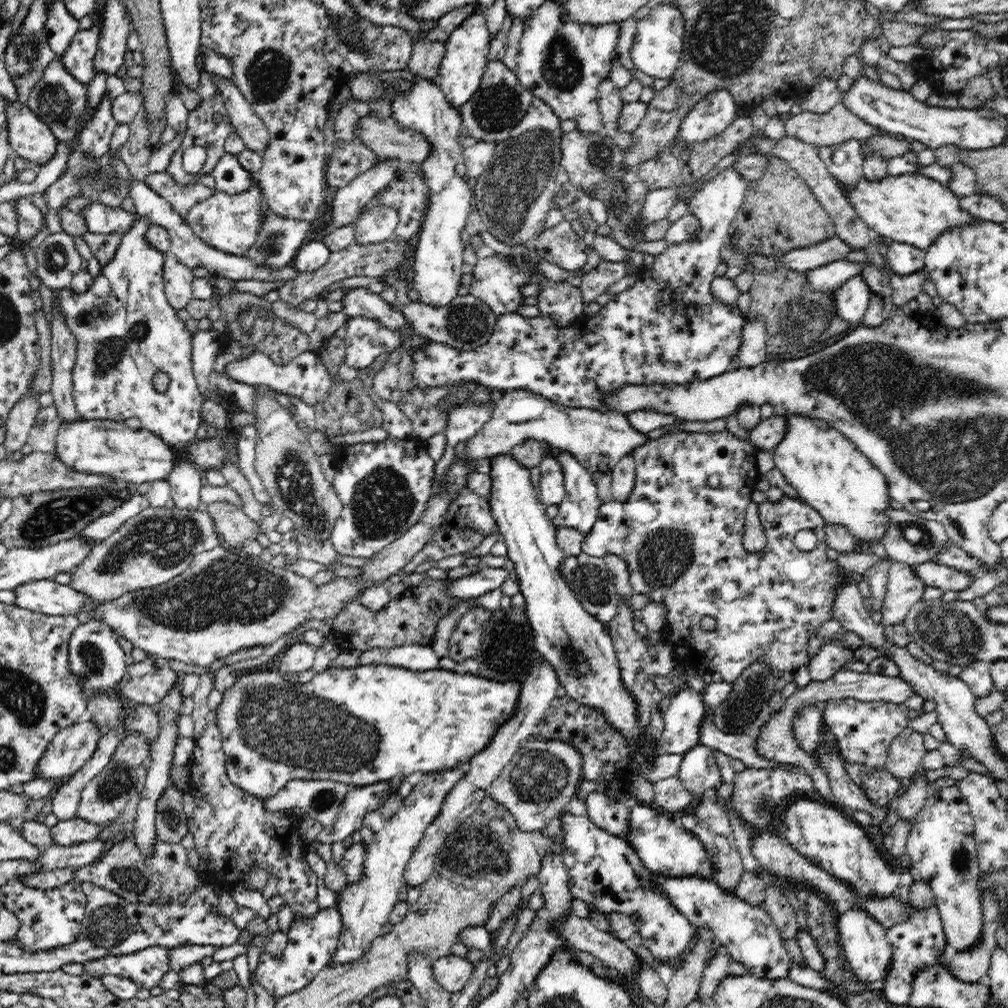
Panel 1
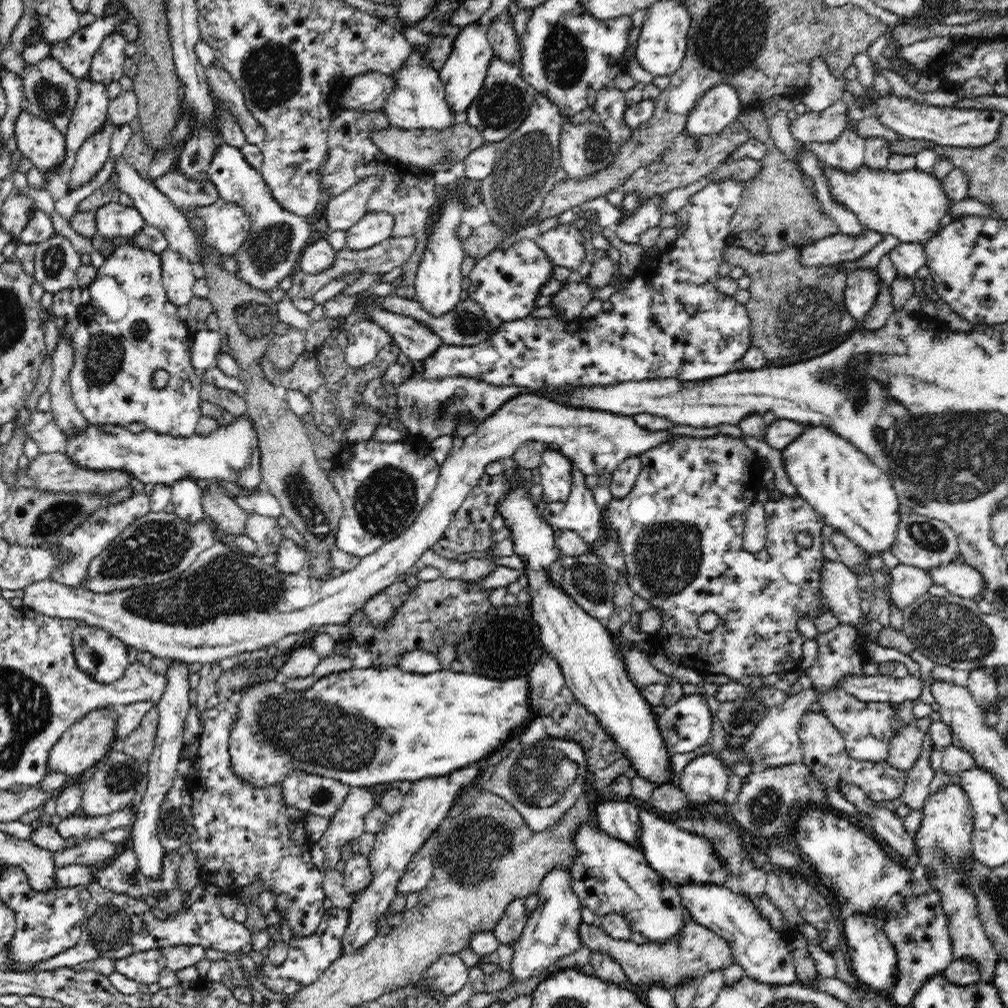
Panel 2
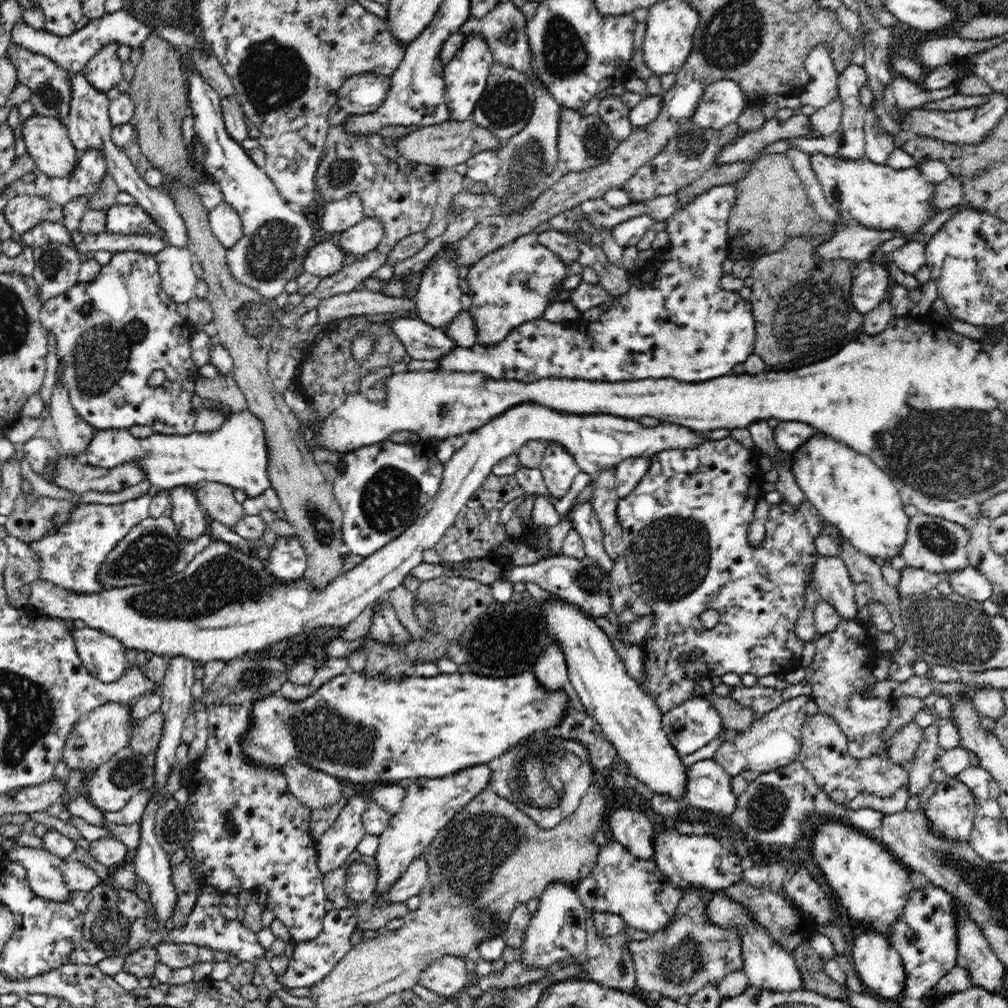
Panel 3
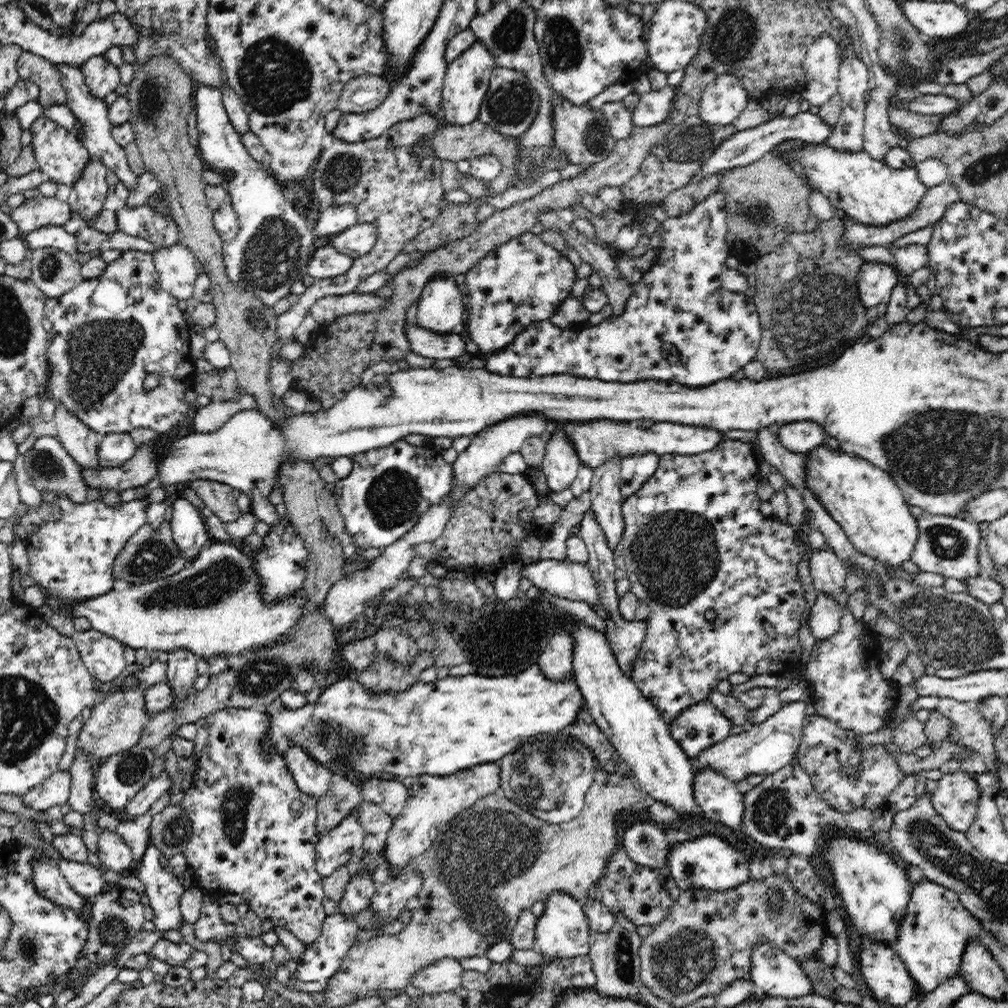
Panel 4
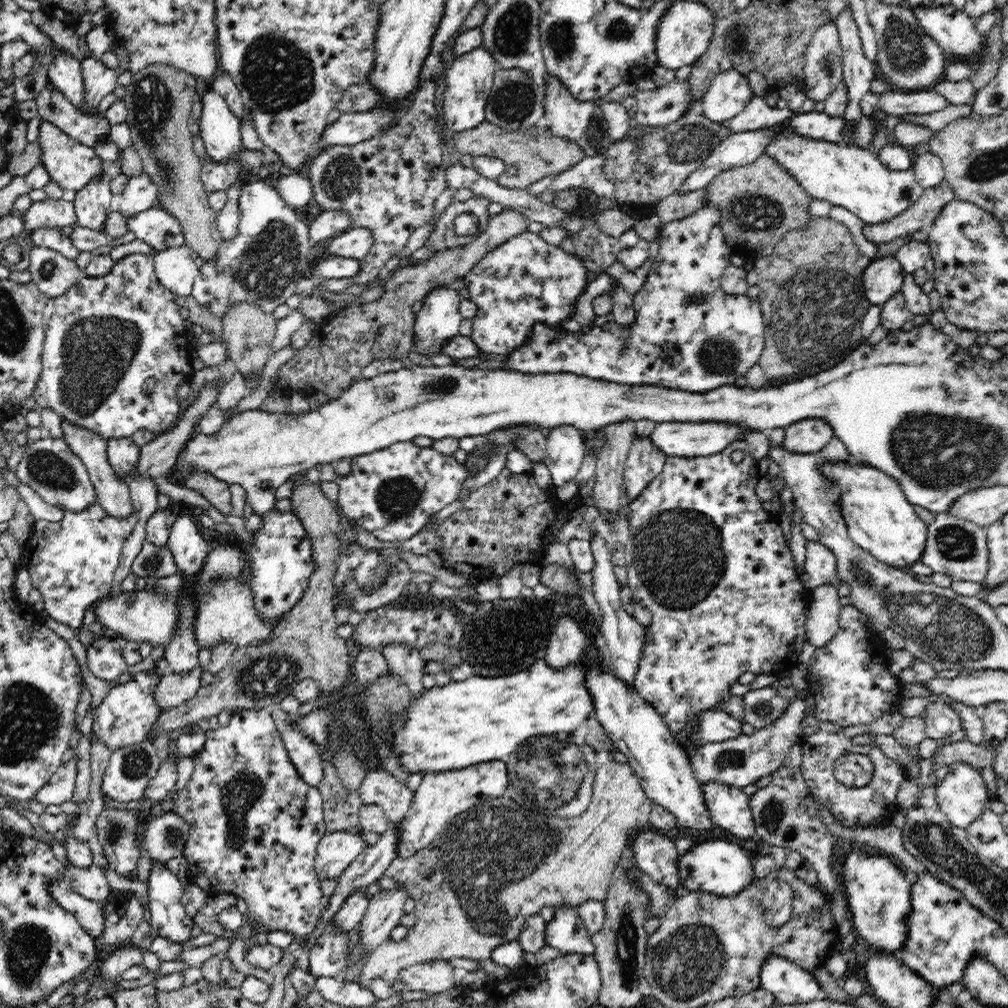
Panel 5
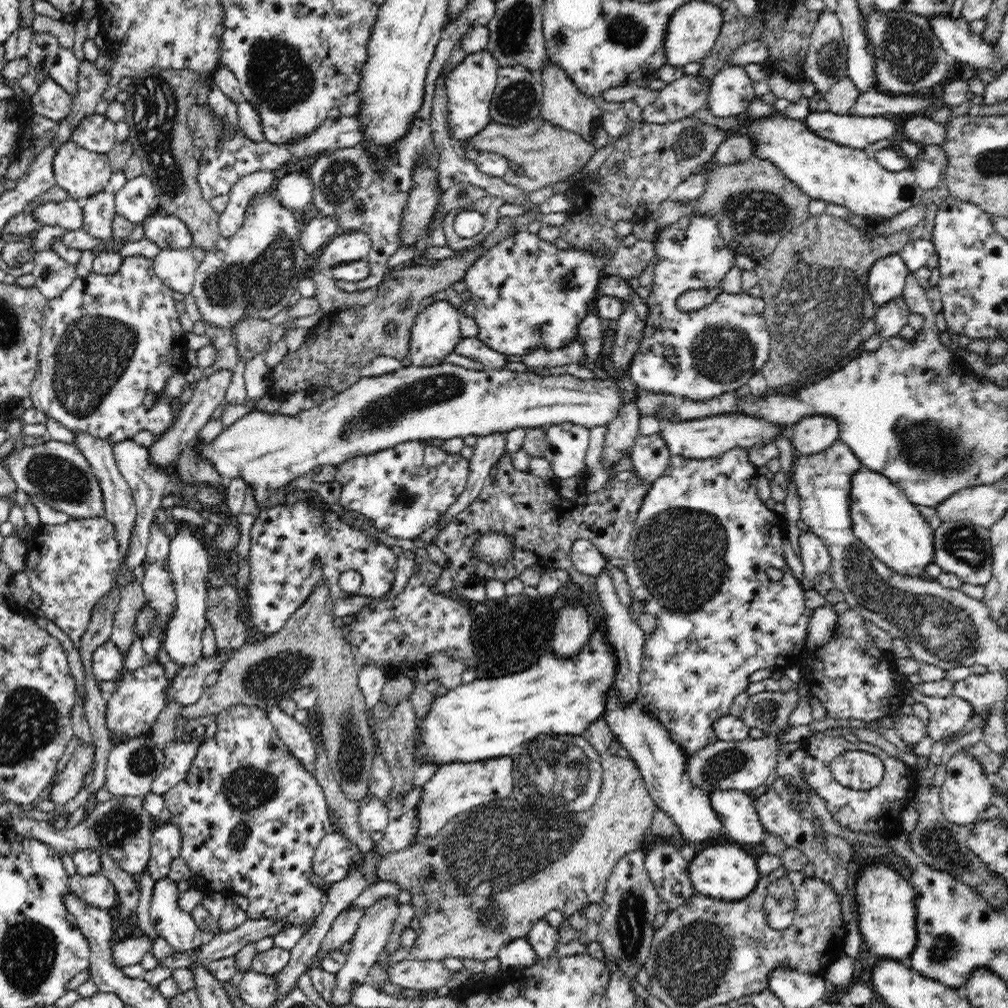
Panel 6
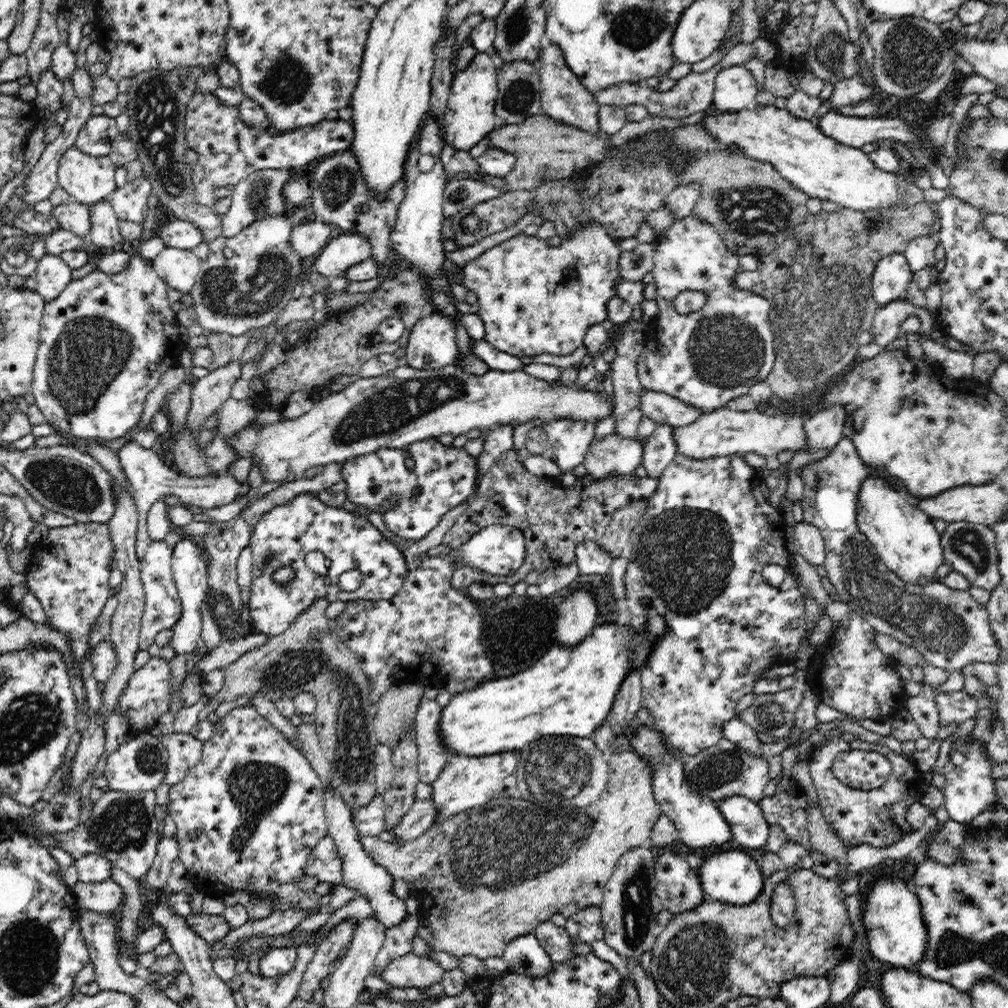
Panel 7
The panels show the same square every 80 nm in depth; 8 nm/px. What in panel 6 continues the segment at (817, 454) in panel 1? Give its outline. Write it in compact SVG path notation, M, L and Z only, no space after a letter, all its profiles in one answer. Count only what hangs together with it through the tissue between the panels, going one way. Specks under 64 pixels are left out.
M863 467L850 474L850 522L852 534L862 541L878 560L900 575L919 577L923 574L924 566L934 562L934 533L930 524L898 485L882 473Z

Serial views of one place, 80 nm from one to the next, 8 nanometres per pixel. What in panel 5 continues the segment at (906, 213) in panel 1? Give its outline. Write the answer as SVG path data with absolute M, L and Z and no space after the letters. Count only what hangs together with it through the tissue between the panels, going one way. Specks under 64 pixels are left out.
M784 132L766 148L766 154L782 167L814 199L827 200L832 206L842 206L864 224L880 224L908 210L923 194L913 169L889 170L867 148L840 143L809 140L793 132Z

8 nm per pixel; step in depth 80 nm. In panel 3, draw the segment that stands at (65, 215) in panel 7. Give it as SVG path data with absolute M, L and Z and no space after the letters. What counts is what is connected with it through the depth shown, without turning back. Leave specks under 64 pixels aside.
M16 191L16 196L13 198L6 199L6 204L1 211L16 237L42 220L56 223L62 221L62 205L48 201L40 195L31 196L19 191Z

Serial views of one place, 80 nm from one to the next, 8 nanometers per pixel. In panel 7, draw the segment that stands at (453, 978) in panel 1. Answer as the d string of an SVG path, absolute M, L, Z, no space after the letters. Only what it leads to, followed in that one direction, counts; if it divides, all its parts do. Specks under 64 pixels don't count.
M408 953L392 960L382 972L381 978L393 987L424 989L442 982L446 974L430 956Z

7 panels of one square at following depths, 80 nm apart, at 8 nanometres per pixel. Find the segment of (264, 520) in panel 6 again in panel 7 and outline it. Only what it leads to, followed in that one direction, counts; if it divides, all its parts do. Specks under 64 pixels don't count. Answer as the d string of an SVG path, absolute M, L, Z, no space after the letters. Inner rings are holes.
M301 494L292 498L287 503L275 506L266 511L252 528L249 546L253 556L252 586L249 600L249 617L254 627L254 632L269 635L270 637L285 632L292 622L303 611L306 611L318 598L326 598L330 603L337 601L364 600L390 600L401 589L404 580L409 574L407 565L410 561L407 554L402 554L398 546L384 539L384 536L364 517L356 516L342 507L331 507L320 502L314 495ZM310 552L323 552L328 568L326 574L320 575L313 572L306 565L306 554ZM292 567L295 572L294 579L284 585L276 585L274 574L279 568ZM348 570L359 570L364 575L364 581L355 592L344 592L339 586L339 577Z

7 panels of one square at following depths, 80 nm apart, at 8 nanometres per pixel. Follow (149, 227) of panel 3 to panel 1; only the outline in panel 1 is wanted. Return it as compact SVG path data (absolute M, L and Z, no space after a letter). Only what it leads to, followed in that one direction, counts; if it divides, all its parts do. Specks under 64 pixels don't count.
M90 203L80 212L86 229L90 233L107 234L117 230L120 233L126 233L132 226L136 215L124 211L124 209L114 209L104 206L100 203Z

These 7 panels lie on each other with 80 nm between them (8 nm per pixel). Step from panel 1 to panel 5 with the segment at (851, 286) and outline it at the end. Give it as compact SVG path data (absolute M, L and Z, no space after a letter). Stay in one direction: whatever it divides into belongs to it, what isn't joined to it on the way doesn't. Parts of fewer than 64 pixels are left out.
M892 255L871 261L862 272L862 287L868 303L883 305L901 290L905 275L900 262Z

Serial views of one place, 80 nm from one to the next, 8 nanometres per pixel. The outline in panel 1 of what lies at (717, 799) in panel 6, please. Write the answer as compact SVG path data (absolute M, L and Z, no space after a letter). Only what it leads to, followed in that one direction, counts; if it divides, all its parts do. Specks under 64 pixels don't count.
M696 744L682 754L682 762L680 762L677 775L686 790L692 792L694 797L721 784L714 750L702 744Z

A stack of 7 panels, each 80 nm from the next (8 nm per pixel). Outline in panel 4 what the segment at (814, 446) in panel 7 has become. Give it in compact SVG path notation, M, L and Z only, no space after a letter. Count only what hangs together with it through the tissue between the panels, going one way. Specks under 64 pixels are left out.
M796 421L780 426L777 437L784 448L793 453L806 453L814 450L829 438L818 423L812 421Z

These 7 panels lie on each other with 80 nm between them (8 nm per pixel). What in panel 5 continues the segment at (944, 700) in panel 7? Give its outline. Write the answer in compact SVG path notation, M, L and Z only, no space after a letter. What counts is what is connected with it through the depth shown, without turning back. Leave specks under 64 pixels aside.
M929 703L925 709L925 734L928 738L947 739L961 730L958 714L946 703Z

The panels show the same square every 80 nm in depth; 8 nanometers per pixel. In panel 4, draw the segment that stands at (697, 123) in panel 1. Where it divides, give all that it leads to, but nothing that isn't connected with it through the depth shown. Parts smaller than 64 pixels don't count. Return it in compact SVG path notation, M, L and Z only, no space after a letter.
M723 74L702 91L698 116L713 126L730 125L740 117L748 102L744 85L736 77Z

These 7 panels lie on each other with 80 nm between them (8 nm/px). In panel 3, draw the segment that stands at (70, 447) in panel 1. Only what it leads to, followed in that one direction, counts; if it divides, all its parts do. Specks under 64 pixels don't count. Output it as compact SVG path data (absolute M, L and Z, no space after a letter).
M248 410L232 414L218 430L209 433L194 431L192 434L180 436L153 432L140 438L124 428L94 430L86 450L80 457L84 457L84 462L90 466L105 469L126 462L136 463L144 473L144 479L160 489L171 490L182 484L196 485L200 481L217 482L240 488L248 497L254 498L266 488L270 488L266 472L268 449L264 429L260 419Z

